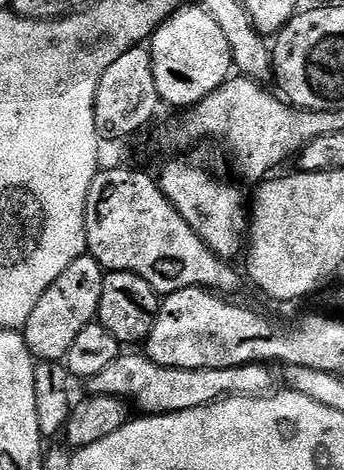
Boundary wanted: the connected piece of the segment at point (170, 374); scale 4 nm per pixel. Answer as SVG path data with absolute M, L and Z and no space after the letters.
M125 351L115 359L115 363L110 363L104 371L99 371L99 375L88 378L87 385L90 394L123 397L142 414L160 415L205 407L227 397L260 397L268 394L274 388L273 373L269 369L272 368L265 363L202 369L163 367L140 352Z

